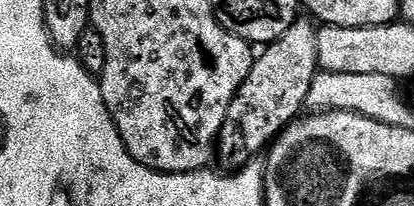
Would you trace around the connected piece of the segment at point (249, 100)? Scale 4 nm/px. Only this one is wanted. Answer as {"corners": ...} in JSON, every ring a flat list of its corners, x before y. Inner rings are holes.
{"corners":[[296,19,295,24,289,26,289,30,285,30,285,34,281,34,281,38,266,45,256,55,255,65,249,70,249,78,245,78,245,82,241,82,233,102,229,102,229,114,225,114,225,122,221,126,217,141,217,164,220,169,236,172,237,169,245,167,250,160,256,159,288,124,298,120,304,111,309,98,309,90,313,86,320,67,317,58,319,28,314,19,303,19]]}

